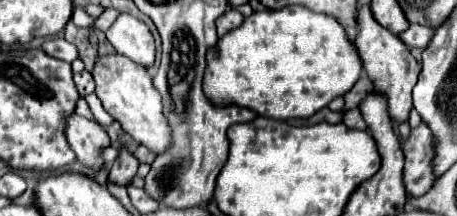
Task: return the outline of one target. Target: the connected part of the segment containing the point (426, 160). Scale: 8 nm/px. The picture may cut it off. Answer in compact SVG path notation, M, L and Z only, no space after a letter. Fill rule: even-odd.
M421 122L411 130L409 138L403 144L405 168L403 168L403 184L411 196L423 196L437 180L433 172L435 158L435 138L429 126Z

